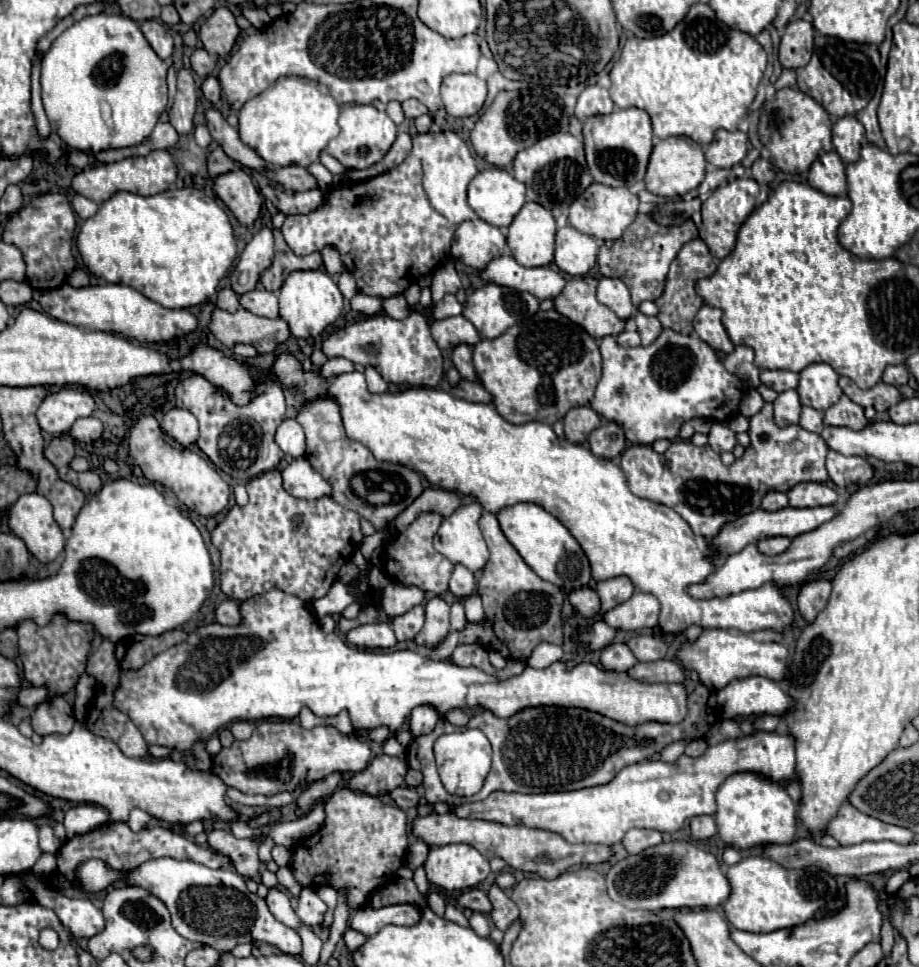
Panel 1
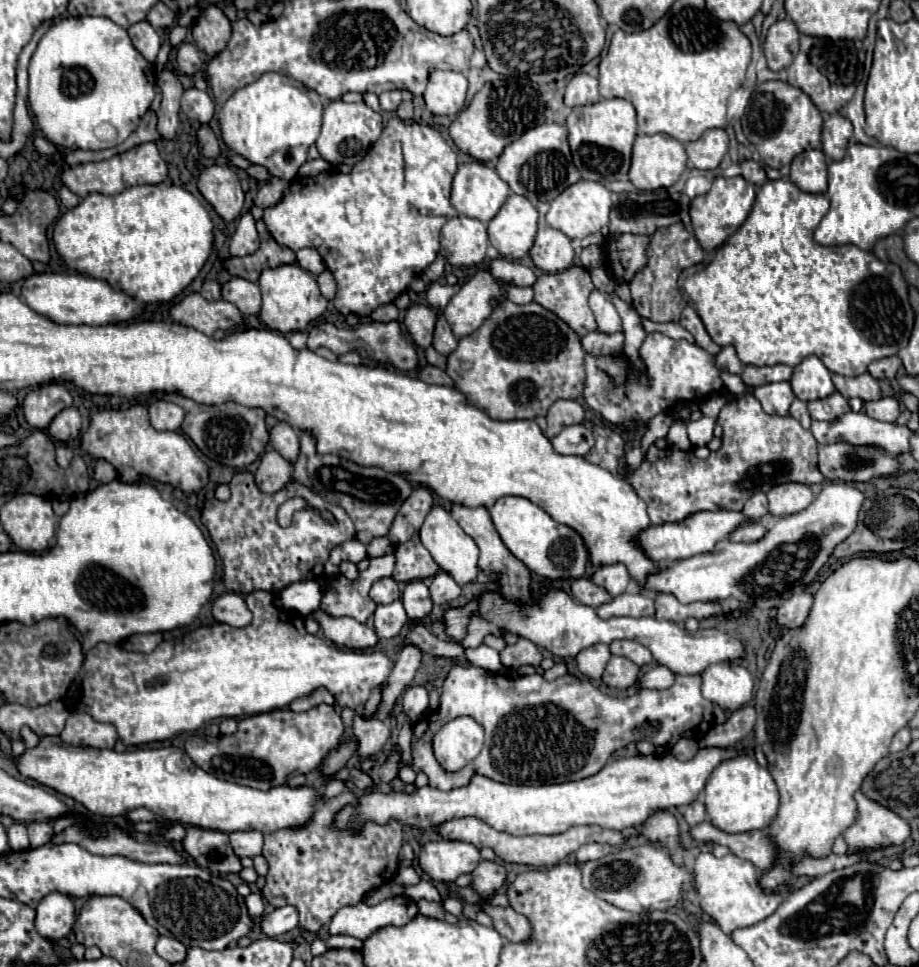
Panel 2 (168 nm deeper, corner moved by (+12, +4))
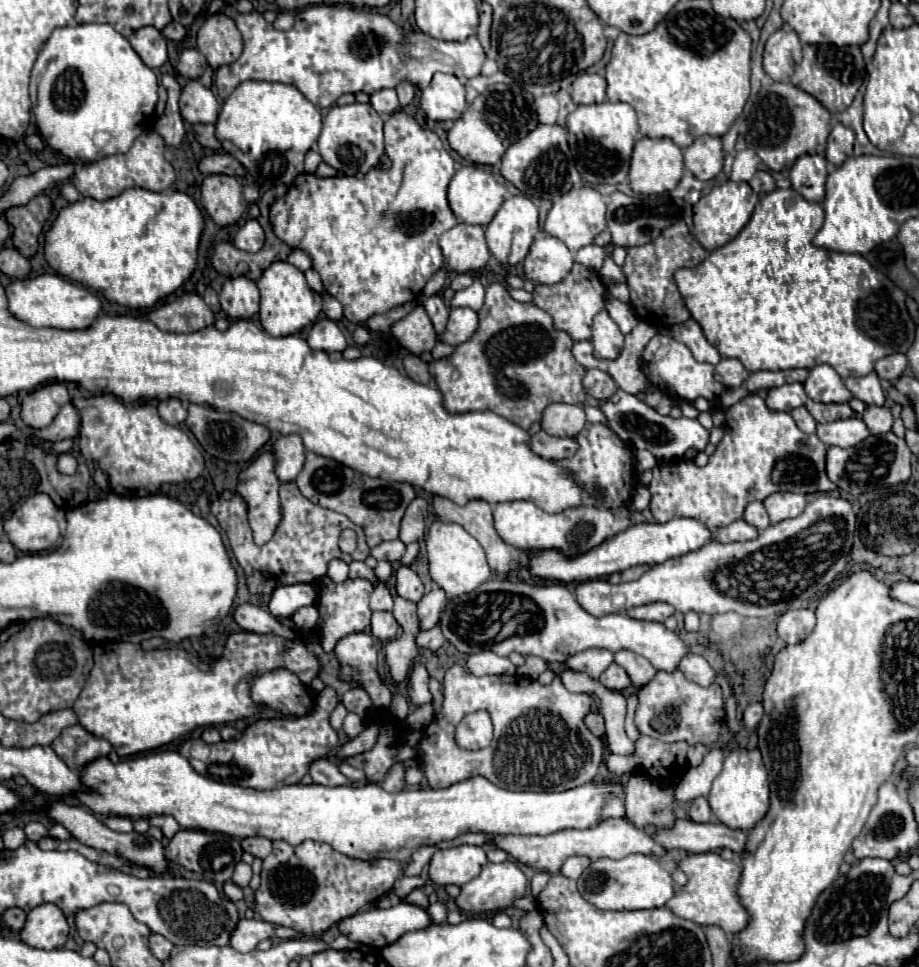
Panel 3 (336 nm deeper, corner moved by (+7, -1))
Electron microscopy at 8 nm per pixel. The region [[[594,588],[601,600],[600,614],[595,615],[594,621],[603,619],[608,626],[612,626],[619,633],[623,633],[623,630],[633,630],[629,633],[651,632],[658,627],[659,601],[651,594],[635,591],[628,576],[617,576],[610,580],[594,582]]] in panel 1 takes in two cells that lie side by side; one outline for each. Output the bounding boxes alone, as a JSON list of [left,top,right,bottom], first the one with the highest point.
[[594,576,635,621],[602,591,660,633]]

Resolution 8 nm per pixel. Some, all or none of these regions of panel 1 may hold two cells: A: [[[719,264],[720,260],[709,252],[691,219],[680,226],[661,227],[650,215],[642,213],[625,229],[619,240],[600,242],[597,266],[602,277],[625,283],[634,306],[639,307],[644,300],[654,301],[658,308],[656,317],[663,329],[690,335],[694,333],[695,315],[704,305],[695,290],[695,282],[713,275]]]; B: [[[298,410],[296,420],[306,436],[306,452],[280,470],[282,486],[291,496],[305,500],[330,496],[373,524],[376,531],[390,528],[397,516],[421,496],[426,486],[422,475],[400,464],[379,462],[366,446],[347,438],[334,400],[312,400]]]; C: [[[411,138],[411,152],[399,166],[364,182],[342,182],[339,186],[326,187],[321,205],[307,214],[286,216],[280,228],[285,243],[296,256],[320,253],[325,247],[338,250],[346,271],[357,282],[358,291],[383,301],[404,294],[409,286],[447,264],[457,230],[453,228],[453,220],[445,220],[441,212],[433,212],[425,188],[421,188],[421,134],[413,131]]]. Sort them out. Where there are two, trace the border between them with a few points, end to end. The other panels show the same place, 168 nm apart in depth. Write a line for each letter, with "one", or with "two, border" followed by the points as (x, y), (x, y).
A: two, border (698, 237), (689, 239), (676, 252), (675, 257), (669, 264), (662, 291), (654, 301)
B: two, border (304, 454), (311, 467), (328, 484), (330, 495)
C: one

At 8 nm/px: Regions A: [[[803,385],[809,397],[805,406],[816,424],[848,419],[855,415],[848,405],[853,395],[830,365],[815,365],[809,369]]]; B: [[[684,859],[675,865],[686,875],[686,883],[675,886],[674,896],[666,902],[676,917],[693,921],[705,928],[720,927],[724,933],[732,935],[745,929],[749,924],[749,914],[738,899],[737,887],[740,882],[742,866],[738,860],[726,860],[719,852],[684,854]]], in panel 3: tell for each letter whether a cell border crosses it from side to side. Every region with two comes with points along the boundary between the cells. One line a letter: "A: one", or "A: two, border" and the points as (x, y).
A: two, border (809, 399), (812, 398), (826, 403), (847, 403)
B: one

